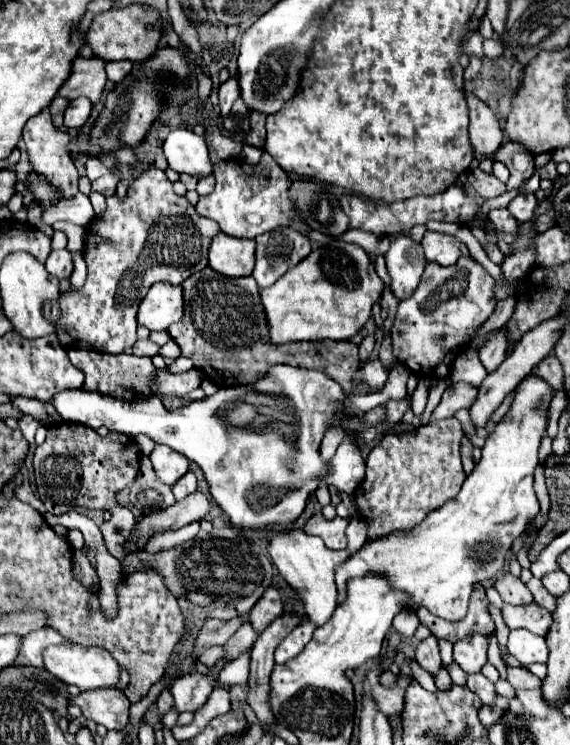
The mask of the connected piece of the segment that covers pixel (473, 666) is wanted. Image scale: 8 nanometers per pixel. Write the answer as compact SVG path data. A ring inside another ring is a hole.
M466 635L458 643L454 643L454 661L466 671L476 673L486 665L488 651L488 635Z

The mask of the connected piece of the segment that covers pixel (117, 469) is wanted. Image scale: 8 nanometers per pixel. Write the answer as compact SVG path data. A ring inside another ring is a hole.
M58 423L48 427L46 441L34 451L38 497L46 505L46 511L54 515L64 515L74 505L82 509L110 511L114 505L118 505L116 493L134 481L138 467L140 449L134 439L116 431L100 437L94 429L80 423Z

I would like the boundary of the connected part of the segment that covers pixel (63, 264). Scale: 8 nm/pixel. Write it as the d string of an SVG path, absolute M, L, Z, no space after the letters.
M66 249L52 251L46 259L46 269L52 275L56 275L58 279L70 277L72 275L72 255L70 255L70 251L66 251Z

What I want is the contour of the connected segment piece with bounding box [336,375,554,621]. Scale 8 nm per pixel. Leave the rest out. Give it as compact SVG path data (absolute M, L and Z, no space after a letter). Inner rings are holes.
M530 375L516 387L516 399L506 413L506 419L498 423L494 429L490 429L490 437L486 439L486 445L482 449L482 459L474 467L474 471L466 477L460 493L456 499L450 499L444 507L438 511L432 511L420 525L406 533L390 533L378 541L372 541L364 545L358 553L354 553L346 563L342 563L336 569L336 585L338 585L338 603L344 601L346 593L346 581L352 577L362 577L368 573L380 573L386 575L392 583L392 587L406 591L410 595L410 607L424 605L434 615L440 615L444 619L462 619L468 609L468 599L472 593L472 585L478 581L488 581L494 575L498 575L504 567L504 557L510 551L514 539L526 529L526 525L538 515L540 503L534 493L534 469L538 465L538 447L542 433L546 431L546 415L542 411L538 413L536 407L542 405L542 401L552 399L554 389Z

